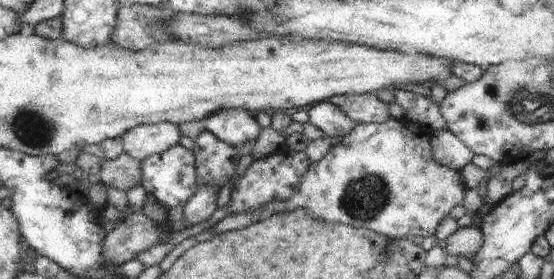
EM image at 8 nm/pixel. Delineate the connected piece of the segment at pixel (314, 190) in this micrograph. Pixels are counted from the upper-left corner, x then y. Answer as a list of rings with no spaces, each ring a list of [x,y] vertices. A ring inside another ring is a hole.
[[[391,117],[383,123],[357,124],[348,135],[342,137],[338,145],[332,147],[318,162],[312,162],[308,172],[300,179],[298,189],[286,201],[276,201],[271,206],[257,211],[230,213],[213,227],[215,234],[235,231],[259,222],[269,213],[282,213],[302,209],[322,223],[365,228],[369,231],[392,238],[408,239],[435,235],[441,222],[456,205],[463,205],[464,185],[455,168],[447,167],[435,160],[430,135],[434,131],[410,121]]]

